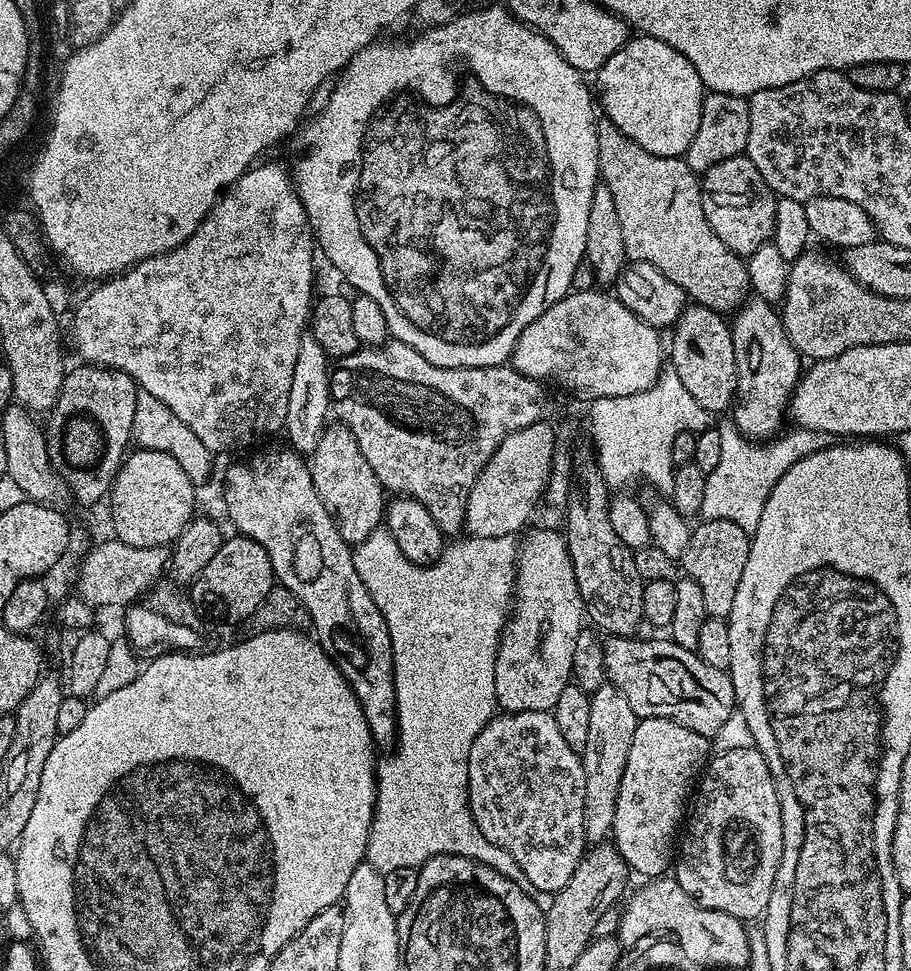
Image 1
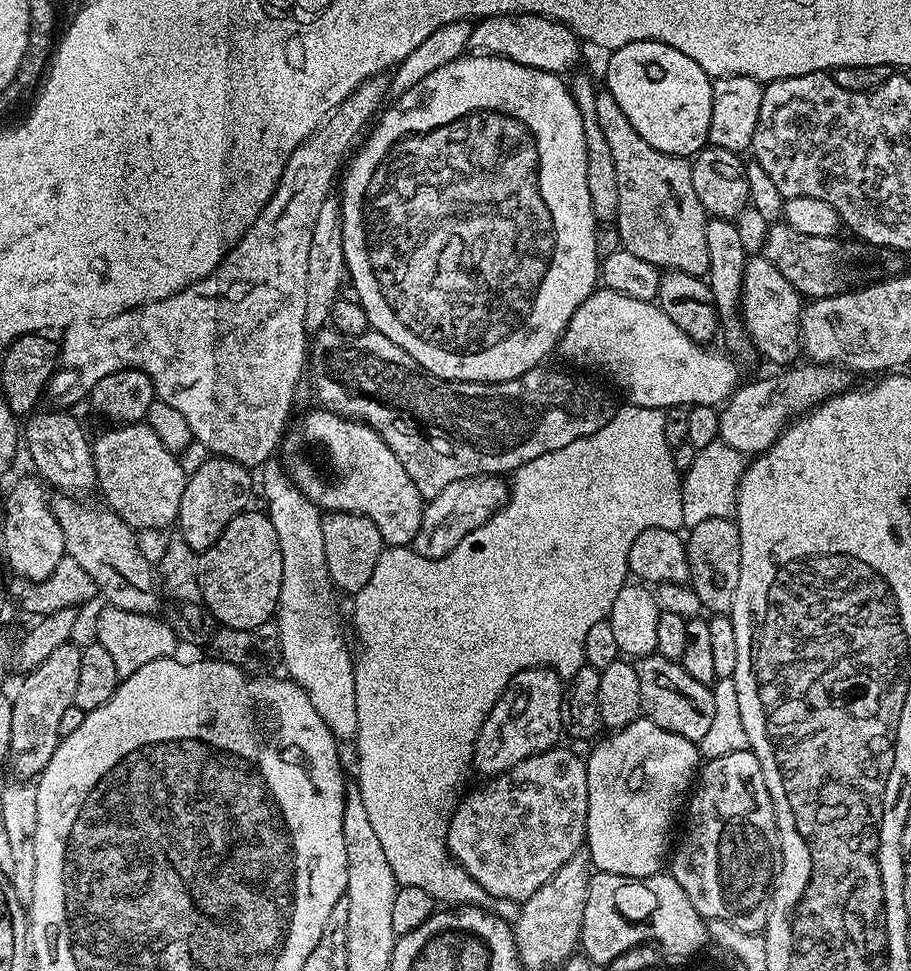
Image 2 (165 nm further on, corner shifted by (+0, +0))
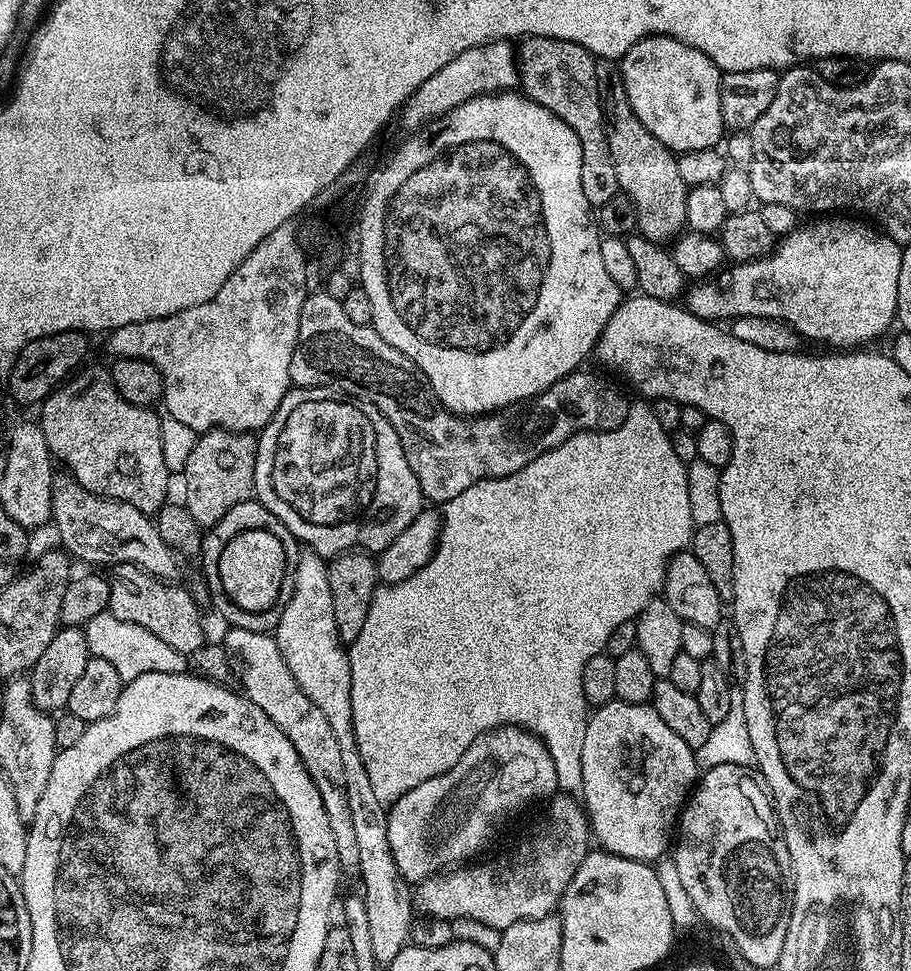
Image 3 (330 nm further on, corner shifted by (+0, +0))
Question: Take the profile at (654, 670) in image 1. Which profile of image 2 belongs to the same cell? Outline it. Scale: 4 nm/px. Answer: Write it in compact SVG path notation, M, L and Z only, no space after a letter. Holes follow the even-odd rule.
M659 654L639 657L635 665L642 690L643 715L674 734L682 734L682 738L687 740L698 742L706 738L714 719L712 688L702 682L694 682L680 663Z

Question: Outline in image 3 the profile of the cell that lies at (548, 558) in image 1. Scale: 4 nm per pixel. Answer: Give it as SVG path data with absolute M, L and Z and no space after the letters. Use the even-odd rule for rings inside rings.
M505 726L495 728L470 742L470 750L454 762L446 774L438 774L438 778L430 778L430 782L422 782L414 786L402 798L398 798L387 809L388 825L386 834L390 838L390 854L394 854L394 862L401 876L409 882L419 882L428 876L435 876L445 870L455 869L465 862L472 862L476 856L496 836L496 831L519 810L523 804L531 800L547 801L557 791L554 760L539 738L524 728Z

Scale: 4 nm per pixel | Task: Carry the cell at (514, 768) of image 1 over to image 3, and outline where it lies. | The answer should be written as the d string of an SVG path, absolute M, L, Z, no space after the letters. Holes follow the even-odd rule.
M556 794L547 805L548 813L540 820L540 825L517 846L513 852L492 860L489 864L472 862L455 870L445 870L435 876L419 881L414 888L414 904L425 917L438 920L470 920L473 924L484 924L488 928L501 930L514 926L514 922L537 920L553 915L557 911L562 894L570 884L570 878L578 870L580 863L588 857L590 851L590 825L586 812L571 795Z

